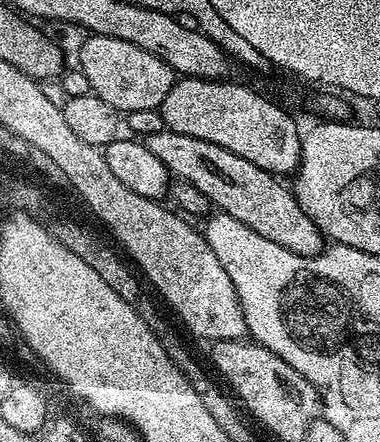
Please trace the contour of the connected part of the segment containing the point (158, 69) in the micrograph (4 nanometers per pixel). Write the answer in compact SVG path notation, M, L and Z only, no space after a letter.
M94 34L79 48L77 67L89 78L91 91L97 98L109 102L120 114L133 110L153 110L165 102L165 94L174 86L177 73L161 62L149 50L133 46L133 42L121 42L121 38L109 38Z

